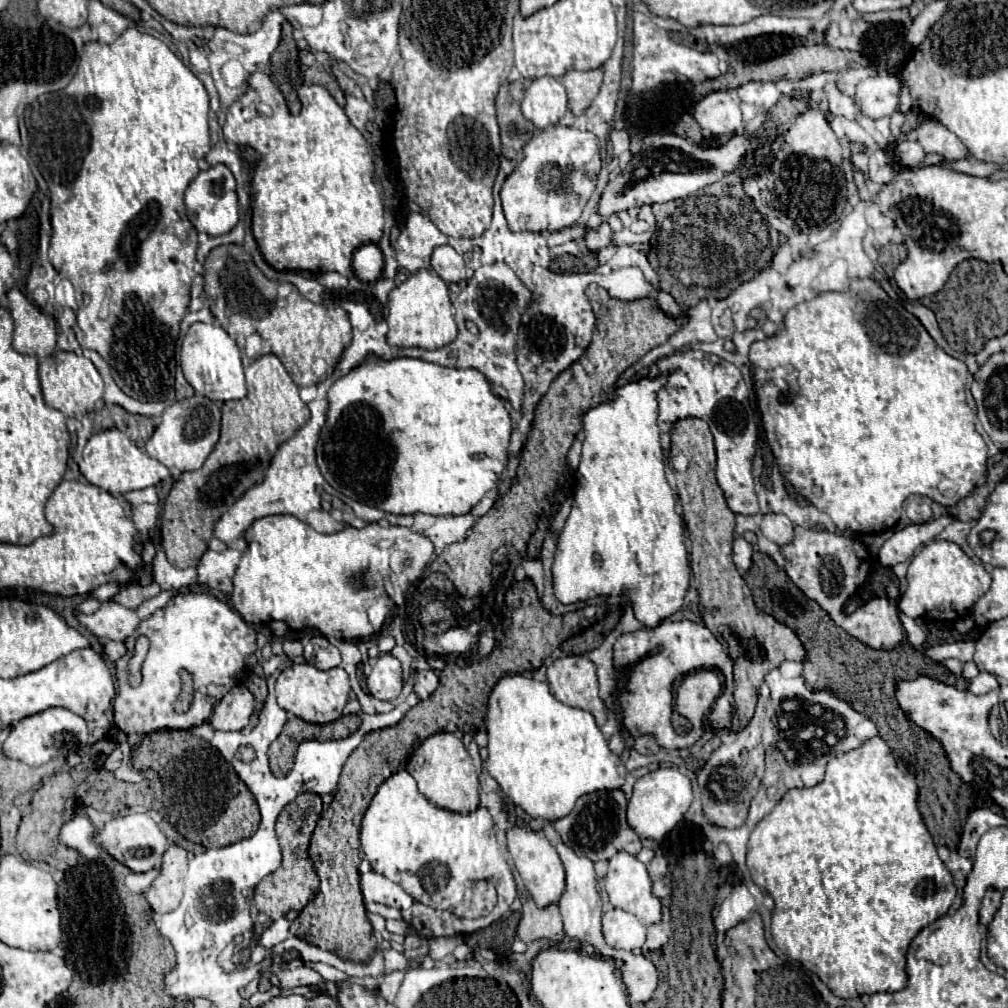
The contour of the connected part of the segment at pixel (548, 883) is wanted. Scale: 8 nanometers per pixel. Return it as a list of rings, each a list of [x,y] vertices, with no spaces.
[[[515,826],[507,834],[507,850],[509,850],[509,856],[515,864],[527,892],[535,900],[537,908],[545,908],[549,904],[559,902],[559,898],[565,892],[565,870],[563,870],[561,858],[557,856],[557,850],[549,844],[549,840],[543,834],[533,832],[531,828]]]

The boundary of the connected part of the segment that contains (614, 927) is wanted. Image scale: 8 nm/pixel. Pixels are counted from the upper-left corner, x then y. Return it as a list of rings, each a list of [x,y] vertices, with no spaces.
[[[611,908],[603,914],[603,938],[617,950],[639,950],[645,944],[647,928],[629,912]]]

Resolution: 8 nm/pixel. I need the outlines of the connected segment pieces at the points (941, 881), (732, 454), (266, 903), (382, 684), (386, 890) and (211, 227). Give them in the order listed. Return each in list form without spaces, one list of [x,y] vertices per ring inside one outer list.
[[[875,736],[875,738],[867,740],[857,750],[835,756],[827,764],[825,780],[819,782],[817,786],[801,788],[801,790],[789,790],[777,802],[777,806],[771,810],[771,814],[767,814],[757,824],[757,828],[753,830],[753,834],[749,838],[749,848],[747,848],[747,868],[751,872],[753,882],[761,890],[765,890],[775,902],[771,934],[773,934],[773,940],[777,942],[777,946],[785,954],[789,954],[793,960],[799,960],[805,968],[813,970],[829,986],[829,990],[839,998],[857,998],[861,994],[899,992],[899,990],[903,990],[905,984],[907,984],[907,976],[903,972],[903,962],[905,962],[905,954],[907,954],[907,948],[909,948],[911,940],[919,934],[921,928],[925,928],[933,920],[945,916],[951,902],[953,902],[953,898],[955,898],[955,884],[953,884],[951,872],[939,860],[933,838],[927,832],[927,828],[925,828],[925,824],[921,820],[921,814],[917,810],[915,776],[895,758],[895,754],[883,742],[881,736]]]
[[[687,350],[687,352],[673,352],[649,366],[647,378],[657,378],[659,374],[667,374],[667,384],[657,392],[663,452],[669,454],[667,448],[671,444],[671,424],[675,420],[687,416],[705,420],[715,438],[717,482],[725,492],[729,508],[735,514],[757,514],[759,504],[753,490],[753,474],[751,474],[751,462],[757,442],[757,424],[749,404],[749,390],[741,372],[731,362],[715,354],[707,354],[703,350]]]
[[[299,794],[291,804],[283,808],[277,818],[277,838],[283,850],[283,864],[277,872],[265,876],[255,888],[255,906],[259,912],[267,914],[271,920],[279,920],[289,910],[301,910],[319,890],[319,878],[315,874],[313,862],[307,854],[313,828],[321,814],[321,798],[317,794]]]
[[[381,654],[371,674],[367,676],[369,692],[379,700],[393,700],[403,688],[401,662],[391,654]]]
[[[377,872],[361,874],[361,892],[365,902],[379,902],[399,910],[405,910],[413,904],[413,898],[401,886]]]
[[[217,164],[205,172],[199,172],[185,190],[185,206],[187,206],[187,218],[197,228],[197,232],[205,232],[209,236],[227,234],[239,220],[235,178],[231,170],[225,164]]]

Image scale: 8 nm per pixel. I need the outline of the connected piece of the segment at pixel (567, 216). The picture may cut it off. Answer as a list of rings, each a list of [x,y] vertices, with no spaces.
[[[549,126],[523,146],[523,158],[501,186],[501,204],[511,232],[557,232],[573,226],[591,198],[601,170],[599,140],[571,126]]]

